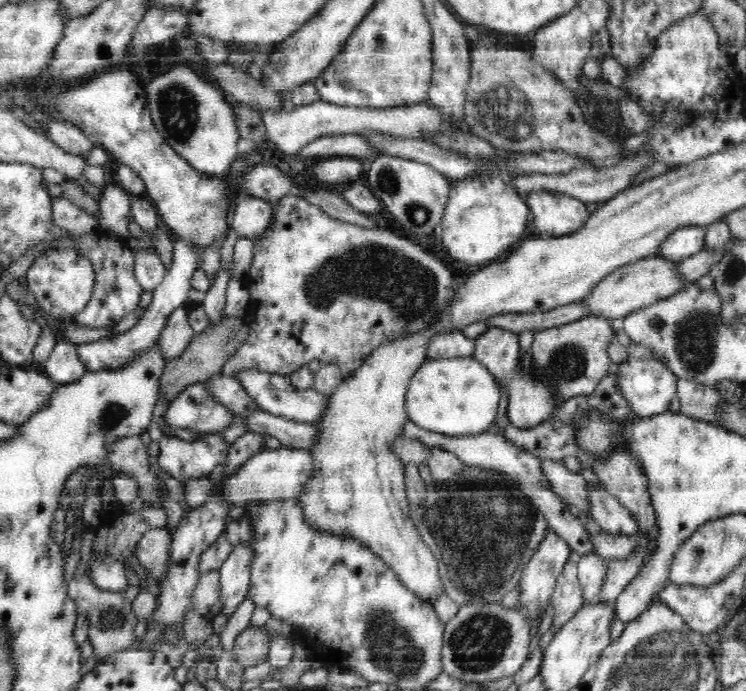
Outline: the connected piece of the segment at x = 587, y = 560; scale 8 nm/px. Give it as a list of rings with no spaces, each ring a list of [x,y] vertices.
[[[598,553],[582,555],[577,564],[577,577],[586,602],[596,602],[607,573],[608,560]]]

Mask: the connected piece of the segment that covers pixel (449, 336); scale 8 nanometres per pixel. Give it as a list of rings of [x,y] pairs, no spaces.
[[[462,331],[432,336],[432,340],[426,344],[425,359],[472,357],[474,342],[475,339],[464,335]]]

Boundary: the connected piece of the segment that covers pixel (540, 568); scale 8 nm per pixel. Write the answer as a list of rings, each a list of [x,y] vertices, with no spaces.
[[[550,529],[538,545],[538,550],[534,551],[530,560],[522,567],[524,572],[520,572],[519,580],[522,590],[520,606],[528,610],[530,620],[542,616],[542,612],[538,614],[538,610],[546,610],[550,594],[555,589],[557,578],[569,560],[570,553],[570,545],[566,540]]]

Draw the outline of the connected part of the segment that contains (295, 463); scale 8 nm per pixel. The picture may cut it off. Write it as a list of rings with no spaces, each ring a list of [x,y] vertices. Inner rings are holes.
[[[296,448],[262,450],[254,457],[246,459],[229,477],[212,481],[212,476],[200,477],[197,481],[188,481],[182,485],[183,495],[192,509],[200,508],[214,498],[229,499],[236,507],[246,502],[262,502],[274,499],[297,498],[302,492],[304,483],[313,475],[315,464],[309,452]]]

